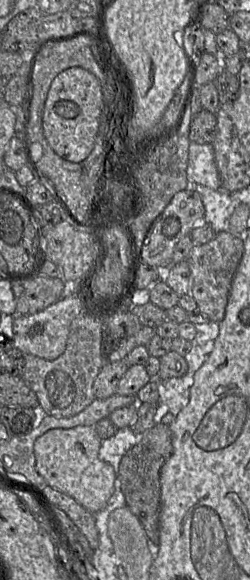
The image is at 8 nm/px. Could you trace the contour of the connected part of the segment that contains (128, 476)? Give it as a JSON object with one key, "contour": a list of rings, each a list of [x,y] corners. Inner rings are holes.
{"contour":[[[155,424],[122,457],[117,471],[120,490],[125,499],[125,506],[137,517],[152,543],[159,547],[159,511],[161,469],[173,452],[170,426]]]}

